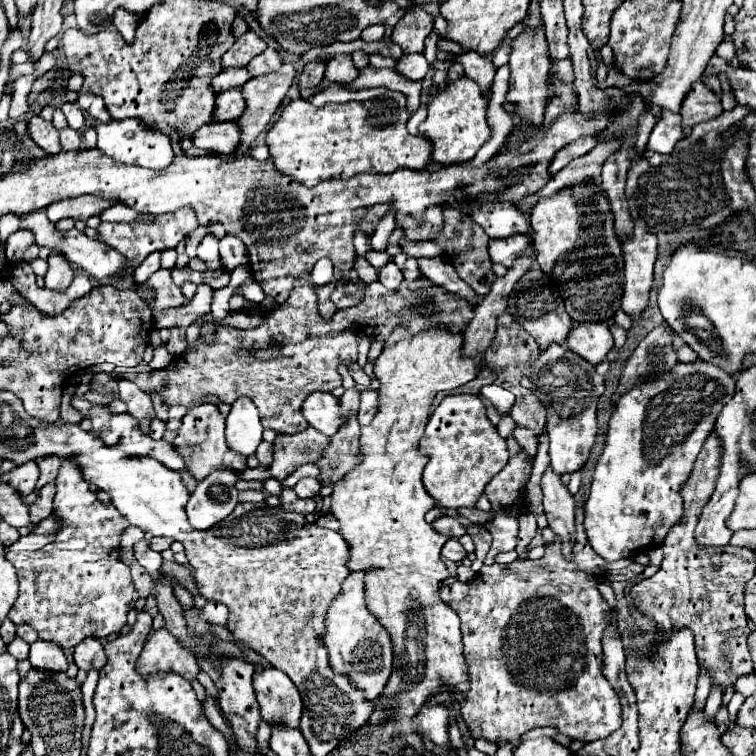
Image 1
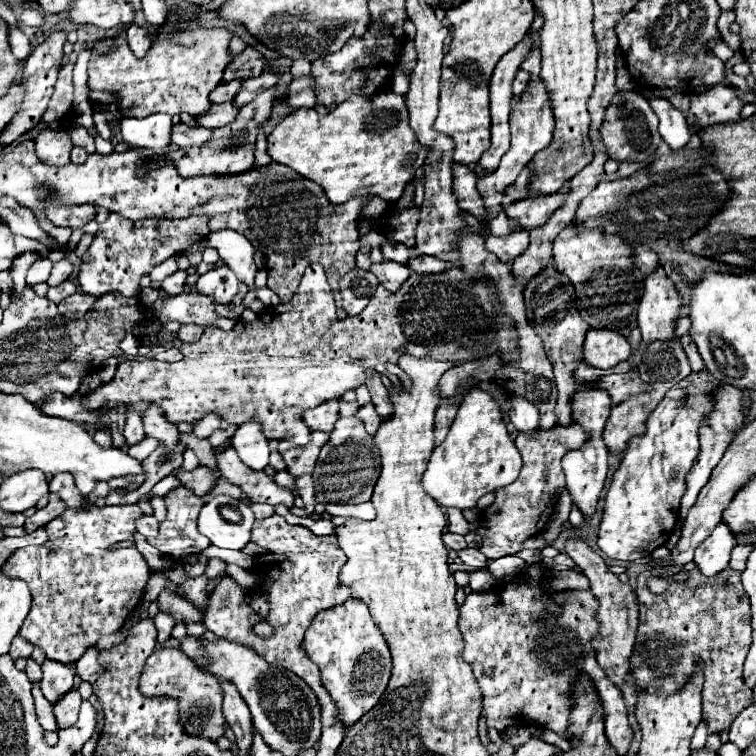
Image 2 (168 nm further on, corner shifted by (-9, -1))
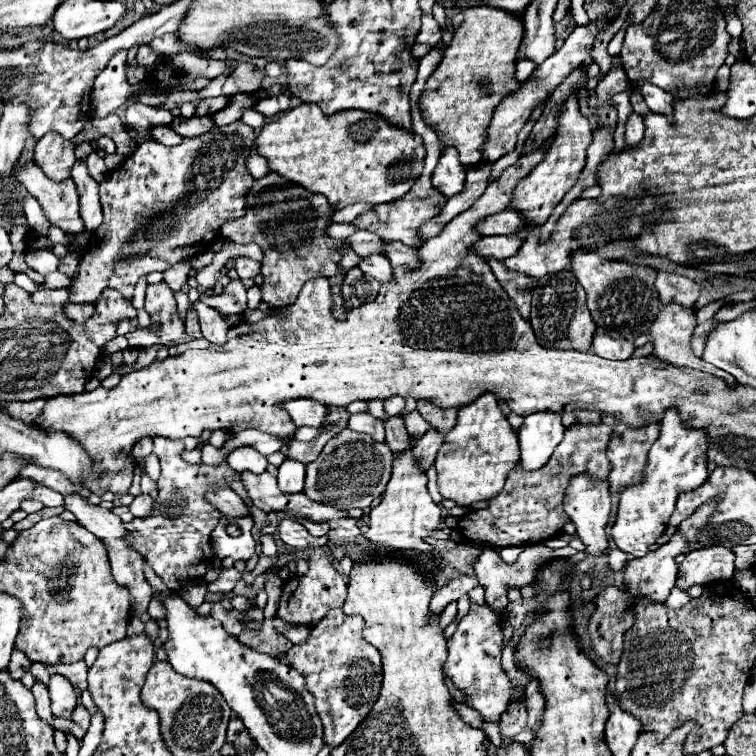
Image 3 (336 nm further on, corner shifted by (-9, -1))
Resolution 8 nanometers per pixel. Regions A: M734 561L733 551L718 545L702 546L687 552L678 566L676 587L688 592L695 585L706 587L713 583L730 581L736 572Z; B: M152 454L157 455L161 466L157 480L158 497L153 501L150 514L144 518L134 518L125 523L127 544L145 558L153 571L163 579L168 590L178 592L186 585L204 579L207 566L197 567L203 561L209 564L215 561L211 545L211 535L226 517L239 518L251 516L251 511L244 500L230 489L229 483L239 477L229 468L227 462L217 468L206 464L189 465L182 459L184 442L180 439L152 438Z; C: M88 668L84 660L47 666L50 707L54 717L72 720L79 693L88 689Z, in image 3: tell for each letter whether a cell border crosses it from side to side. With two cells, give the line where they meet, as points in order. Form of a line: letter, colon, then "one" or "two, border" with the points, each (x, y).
A: one
B: two, border (228, 488), (226, 486), (218, 487), (205, 497), (223, 516)
C: two, border (50, 676), (52, 674), (64, 676), (78, 693)

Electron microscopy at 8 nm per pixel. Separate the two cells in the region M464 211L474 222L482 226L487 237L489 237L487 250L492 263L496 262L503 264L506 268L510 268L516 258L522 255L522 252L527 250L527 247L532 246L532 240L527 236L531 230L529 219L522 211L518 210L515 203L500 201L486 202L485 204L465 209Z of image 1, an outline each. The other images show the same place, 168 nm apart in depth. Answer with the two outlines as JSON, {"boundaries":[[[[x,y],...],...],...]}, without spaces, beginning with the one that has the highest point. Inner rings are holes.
{"boundaries":[[[[486,202],[464,211],[482,226],[489,238],[509,238],[514,234],[528,235],[531,230],[528,217],[518,210],[515,203]]],[[[514,234],[509,238],[489,238],[487,250],[492,263],[496,262],[510,268],[529,246],[532,246],[532,240],[527,235]]]]}

